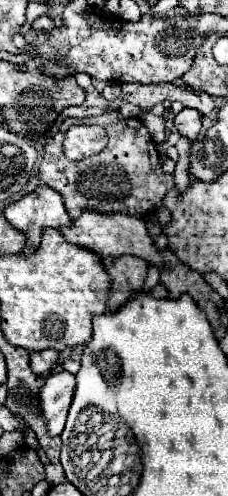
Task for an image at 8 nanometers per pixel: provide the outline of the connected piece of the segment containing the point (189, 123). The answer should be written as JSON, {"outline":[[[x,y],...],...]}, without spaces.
{"outline":[[[184,107],[176,117],[174,117],[174,127],[180,135],[186,135],[190,139],[196,139],[202,131],[202,125],[200,125],[200,113],[196,109],[190,109],[190,107]]]}

